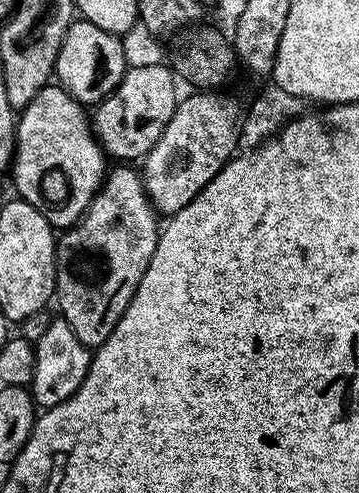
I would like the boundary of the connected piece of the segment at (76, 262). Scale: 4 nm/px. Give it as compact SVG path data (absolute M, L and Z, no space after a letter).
M119 165L106 176L105 182L87 206L87 214L70 229L58 236L55 245L55 293L54 302L59 302L58 314L77 333L77 341L88 349L100 347L117 325L121 313L129 305L159 240L161 230L157 212L147 199L143 177L134 166Z

